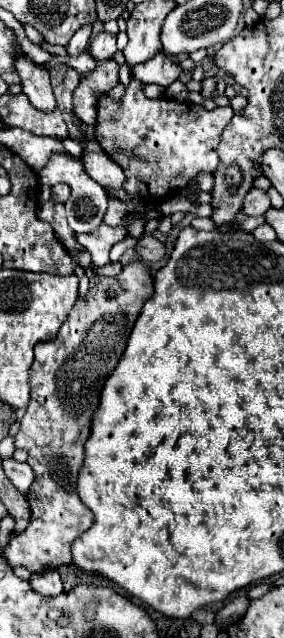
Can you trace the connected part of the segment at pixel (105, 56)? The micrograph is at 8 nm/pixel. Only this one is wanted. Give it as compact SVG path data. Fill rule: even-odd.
M99 32L99 34L91 40L87 52L89 52L95 60L109 60L109 58L113 58L113 54L117 52L117 48L115 48L115 36L113 36L113 34L107 34L107 32Z

